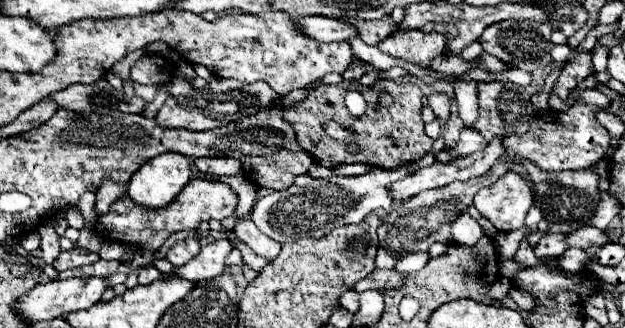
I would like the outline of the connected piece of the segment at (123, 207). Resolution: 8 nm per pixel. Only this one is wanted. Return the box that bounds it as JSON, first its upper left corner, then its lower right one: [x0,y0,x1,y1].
[93,179,237,251]

